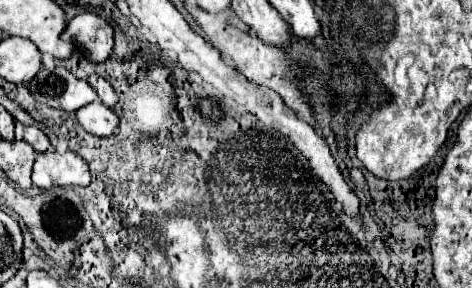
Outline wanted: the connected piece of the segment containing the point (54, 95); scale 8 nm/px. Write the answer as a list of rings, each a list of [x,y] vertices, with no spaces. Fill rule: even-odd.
[[[58,66],[54,70],[42,68],[28,84],[32,98],[50,108],[60,108],[66,112],[74,112],[98,96],[94,88],[80,78],[74,78],[66,68]]]

